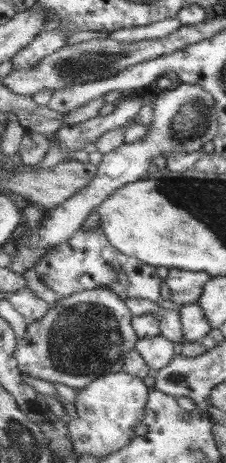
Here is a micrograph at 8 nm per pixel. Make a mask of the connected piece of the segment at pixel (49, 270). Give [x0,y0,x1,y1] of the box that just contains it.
[35,228,161,300]

